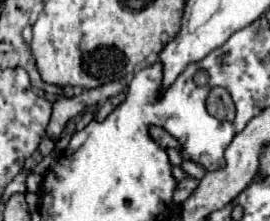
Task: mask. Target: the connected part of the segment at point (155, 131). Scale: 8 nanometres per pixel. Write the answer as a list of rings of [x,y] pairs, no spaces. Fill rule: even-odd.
[[[151,126],[151,128],[149,128],[149,136],[151,136],[159,146],[163,146],[163,148],[179,148],[179,142],[177,142],[169,132],[165,132],[165,130],[159,128],[159,126]]]

